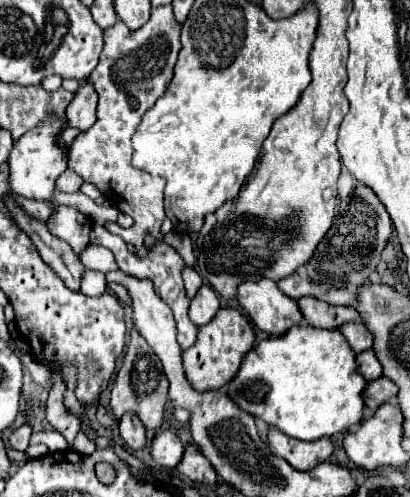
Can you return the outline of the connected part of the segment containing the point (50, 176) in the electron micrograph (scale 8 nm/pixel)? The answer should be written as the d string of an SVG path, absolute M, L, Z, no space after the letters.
M48 117L42 125L22 135L18 141L14 141L14 149L10 153L10 185L12 193L20 193L26 199L48 199L52 201L52 193L56 191L56 177L66 171L68 153L58 145L58 133L66 129L66 119Z

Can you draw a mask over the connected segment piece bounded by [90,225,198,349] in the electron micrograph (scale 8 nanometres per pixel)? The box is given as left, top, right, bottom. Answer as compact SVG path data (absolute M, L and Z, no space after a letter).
M94 225L94 227L92 227L90 241L92 241L94 245L102 245L102 247L110 249L110 251L114 253L114 257L116 257L116 263L118 263L120 271L124 271L126 275L130 275L130 277L140 277L140 279L152 279L154 289L156 289L156 295L158 295L164 303L168 303L170 309L172 309L172 313L174 313L174 319L176 319L176 323L178 323L178 343L180 343L180 347L182 347L182 349L188 349L190 345L194 345L196 335L198 335L198 327L196 327L196 325L190 321L190 317L188 317L190 299L188 299L186 293L184 293L184 283L182 283L182 275L180 275L180 271L184 269L184 261L182 261L182 257L176 253L176 249L170 247L170 245L166 245L166 243L160 243L160 245L156 245L152 251L148 251L146 257L130 255L128 249L126 249L124 239L118 237L118 235L114 235L114 233L110 233L104 225Z

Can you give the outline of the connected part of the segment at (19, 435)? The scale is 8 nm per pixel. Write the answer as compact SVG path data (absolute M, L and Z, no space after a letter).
M22 425L22 427L14 429L10 439L8 439L8 447L16 449L16 451L26 451L30 435L32 435L32 427L30 425Z

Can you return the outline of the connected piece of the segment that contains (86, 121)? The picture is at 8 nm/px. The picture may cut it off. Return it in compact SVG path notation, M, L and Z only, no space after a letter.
M82 83L80 89L76 91L76 97L70 101L66 109L68 127L76 127L78 131L90 129L90 125L94 125L96 121L96 103L98 103L98 97L94 87L88 83Z

